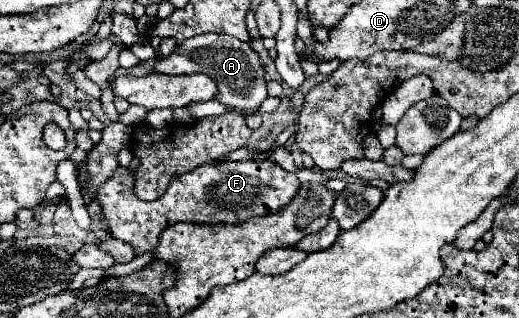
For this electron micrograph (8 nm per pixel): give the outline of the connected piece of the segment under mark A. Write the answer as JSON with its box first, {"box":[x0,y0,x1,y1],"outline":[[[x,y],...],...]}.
{"box":[155,34,269,116],"outline":[[[227,34],[193,36],[177,44],[177,50],[169,58],[161,58],[155,70],[165,74],[207,74],[209,78],[213,78],[213,82],[217,82],[217,102],[243,116],[259,114],[259,106],[269,96],[265,68],[259,60],[259,54],[251,48],[249,42],[243,42]]]}

